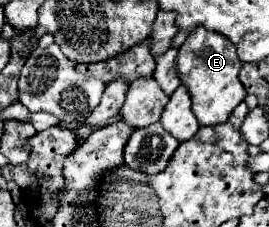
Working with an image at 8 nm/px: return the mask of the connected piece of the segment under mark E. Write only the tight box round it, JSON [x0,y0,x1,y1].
[177,26,245,126]

